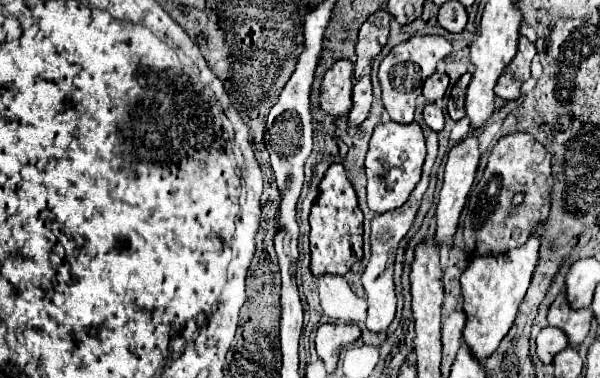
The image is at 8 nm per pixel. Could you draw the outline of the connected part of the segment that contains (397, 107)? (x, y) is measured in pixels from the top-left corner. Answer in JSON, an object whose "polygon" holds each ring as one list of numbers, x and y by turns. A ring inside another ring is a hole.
{"polygon":[[414,35,408,41,396,45,380,63,380,85,382,85,382,101,390,119,396,123,412,123,414,121,414,97,420,91,426,77,436,71,436,63,450,55,452,45,442,35]]}

